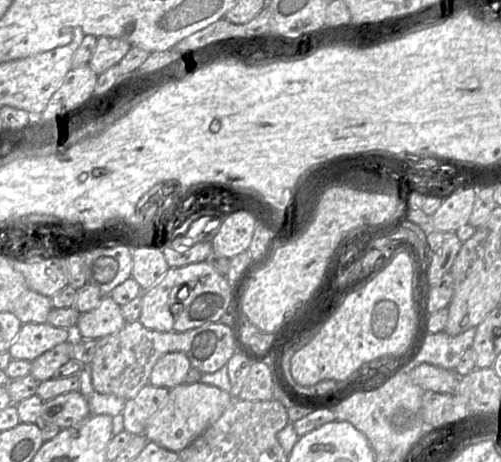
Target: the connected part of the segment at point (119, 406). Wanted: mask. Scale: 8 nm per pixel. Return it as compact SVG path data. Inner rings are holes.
M83 366L78 376L79 391L88 402L90 415L110 415L114 417L122 414L126 400L115 395L97 392L92 384L92 373L89 366Z

